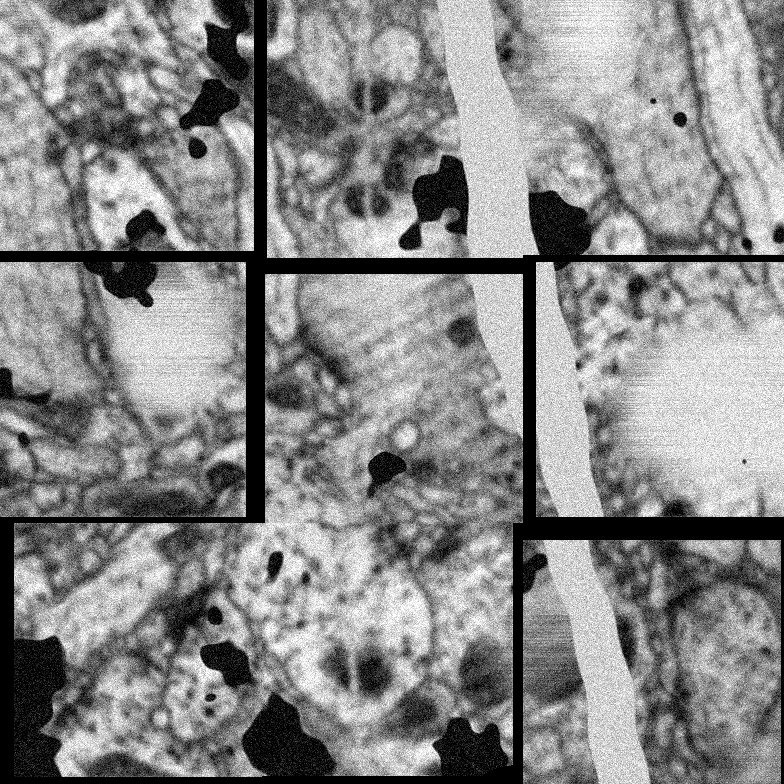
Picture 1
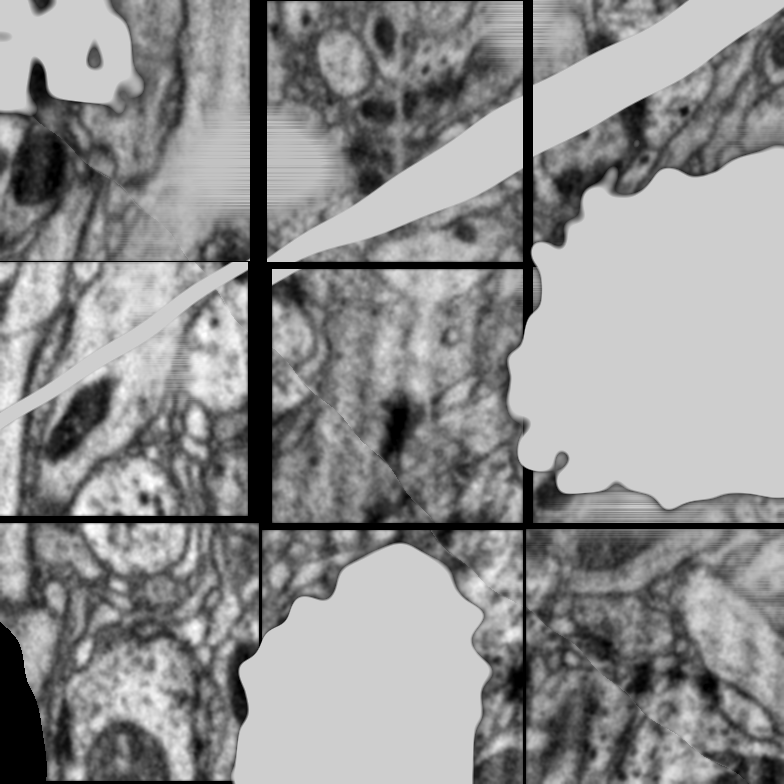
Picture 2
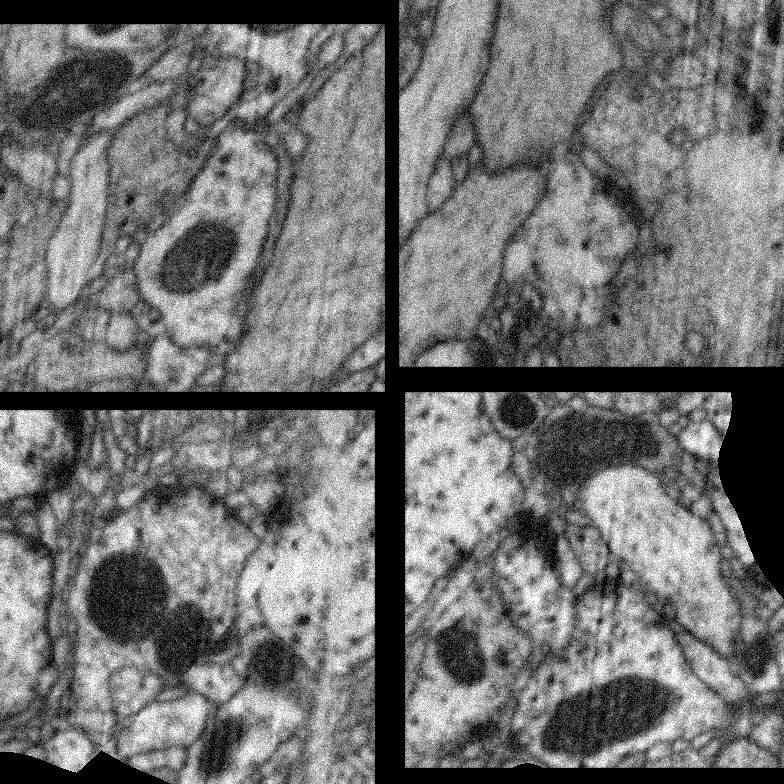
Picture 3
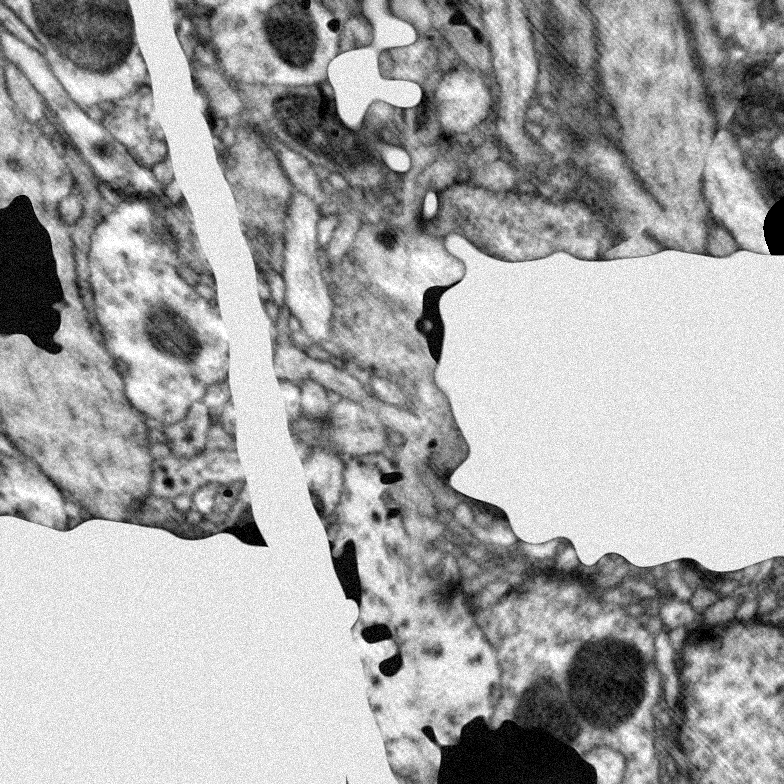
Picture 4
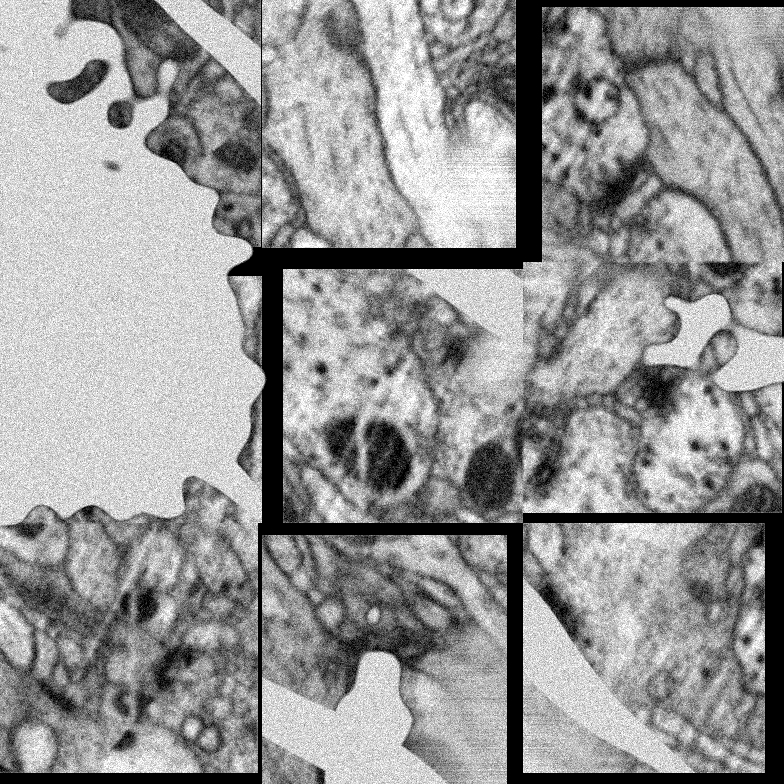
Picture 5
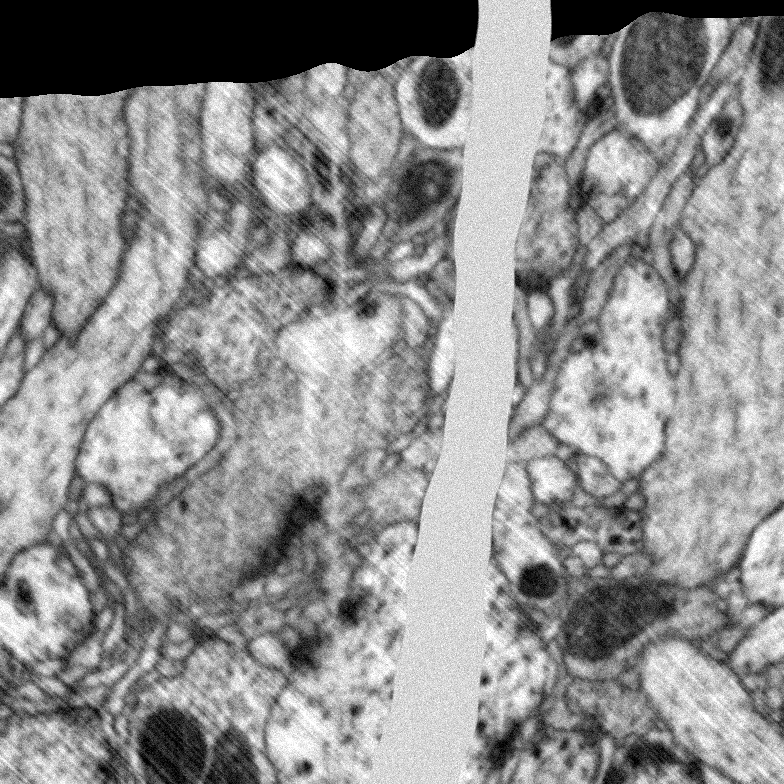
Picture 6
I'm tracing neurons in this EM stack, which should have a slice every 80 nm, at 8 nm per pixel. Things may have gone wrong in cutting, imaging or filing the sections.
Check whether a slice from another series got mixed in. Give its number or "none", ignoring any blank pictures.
none

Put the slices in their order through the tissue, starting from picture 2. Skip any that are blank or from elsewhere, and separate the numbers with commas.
2, 6, 4, 3, 1, 5

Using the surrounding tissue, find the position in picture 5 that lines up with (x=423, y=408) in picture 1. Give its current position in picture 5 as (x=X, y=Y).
(x=684, y=657)

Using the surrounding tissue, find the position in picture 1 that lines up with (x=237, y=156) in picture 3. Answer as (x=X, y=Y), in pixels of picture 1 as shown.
(x=125, y=172)

